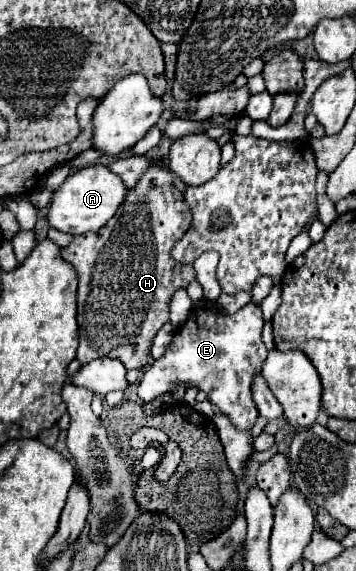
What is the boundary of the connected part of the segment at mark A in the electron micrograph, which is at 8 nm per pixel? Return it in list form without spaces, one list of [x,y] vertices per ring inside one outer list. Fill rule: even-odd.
[[[93,164],[93,166],[81,168],[73,176],[69,176],[53,194],[47,220],[53,228],[73,234],[73,236],[85,234],[85,232],[97,232],[117,212],[127,192],[129,188],[107,166]]]

